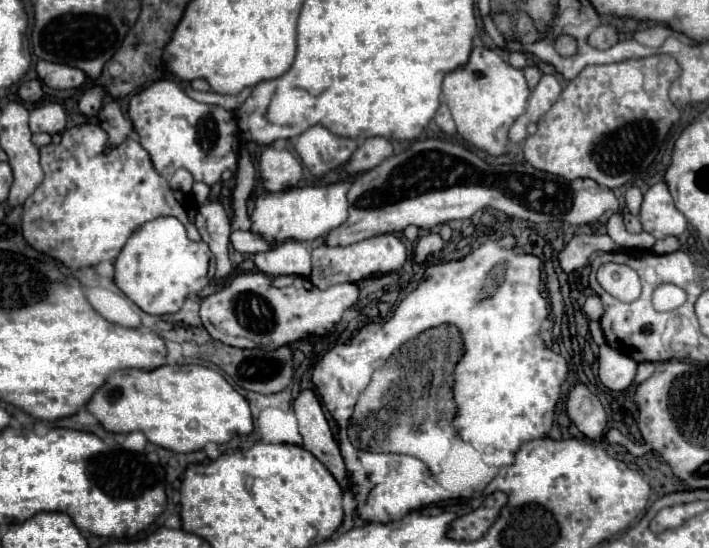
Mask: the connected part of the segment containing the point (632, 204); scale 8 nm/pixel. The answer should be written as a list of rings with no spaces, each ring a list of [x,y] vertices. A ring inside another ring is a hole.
[[[630,187],[626,191],[626,207],[632,215],[638,215],[640,211],[640,203],[642,203],[642,191],[638,187]]]

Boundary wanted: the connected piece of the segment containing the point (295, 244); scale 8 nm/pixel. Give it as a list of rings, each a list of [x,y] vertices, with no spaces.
[[[284,241],[274,251],[254,255],[258,271],[274,275],[310,277],[310,253],[300,241]]]

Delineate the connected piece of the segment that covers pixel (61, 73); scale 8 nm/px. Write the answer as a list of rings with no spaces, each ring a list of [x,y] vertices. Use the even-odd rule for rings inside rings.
[[[38,61],[36,71],[38,71],[38,77],[52,89],[74,89],[86,81],[86,73],[62,63]]]

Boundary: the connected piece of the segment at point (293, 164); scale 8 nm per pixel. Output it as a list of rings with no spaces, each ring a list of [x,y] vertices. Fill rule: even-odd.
[[[266,147],[260,155],[260,173],[268,191],[284,191],[298,185],[302,179],[302,165],[290,151]]]

